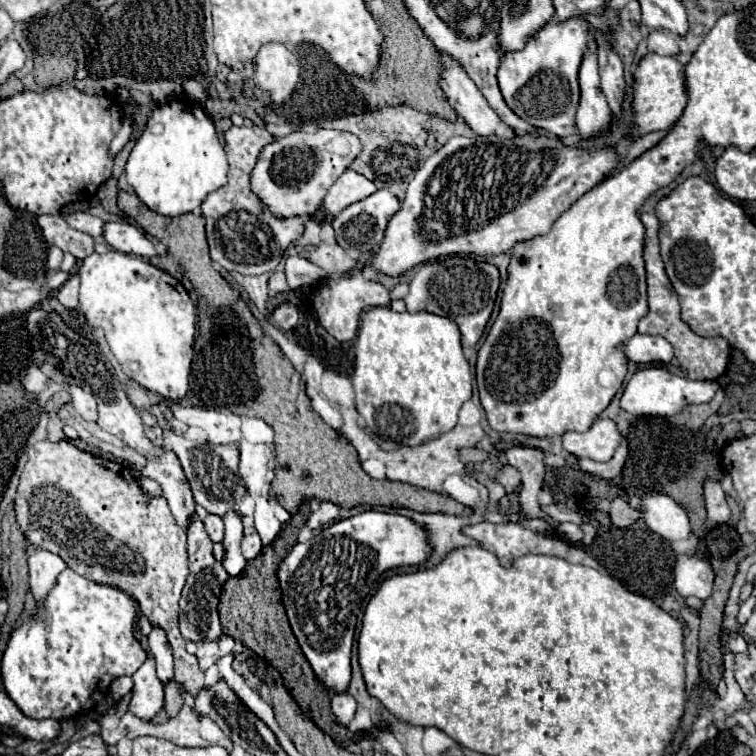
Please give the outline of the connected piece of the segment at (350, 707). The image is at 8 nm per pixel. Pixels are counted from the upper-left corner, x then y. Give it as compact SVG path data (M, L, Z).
M347 691L345 693L333 693L331 695L331 709L337 715L337 721L341 725L349 725L349 721L353 719L353 713L357 709L357 703Z

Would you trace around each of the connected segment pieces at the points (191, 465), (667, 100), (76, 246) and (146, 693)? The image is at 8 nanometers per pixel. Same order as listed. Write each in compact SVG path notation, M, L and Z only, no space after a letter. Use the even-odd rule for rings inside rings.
M165 429L163 447L177 453L197 505L201 505L207 513L213 513L219 517L223 517L229 511L237 511L237 515L241 515L239 505L247 493L247 487L239 475L239 447L237 445L205 443L205 451L203 451L203 445L195 445L195 441L191 439L189 443L183 443L181 435L175 435L173 431Z
M647 53L637 71L635 71L635 133L643 137L651 131L665 131L681 117L687 105L687 85L685 85L685 67L675 57L663 57Z
M39 215L37 225L43 229L49 245L59 247L61 251L69 251L77 259L83 261L93 253L93 239L81 231L71 229L59 215Z
M149 657L133 673L133 691L129 701L129 713L143 721L151 721L163 707L163 683L155 675L155 659Z

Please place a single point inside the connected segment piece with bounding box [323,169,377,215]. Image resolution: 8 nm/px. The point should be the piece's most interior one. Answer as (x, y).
(350, 187)

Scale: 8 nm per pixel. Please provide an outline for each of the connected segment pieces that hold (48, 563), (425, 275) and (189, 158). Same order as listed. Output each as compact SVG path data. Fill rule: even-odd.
M27 547L27 561L29 561L29 585L31 585L31 593L35 597L35 603L41 605L47 597L47 593L53 589L53 583L57 579L57 575L67 567L63 563L63 559L55 553L49 553L45 549Z
M453 255L421 265L413 281L409 283L409 293L405 297L405 303L409 313L429 311L455 321L461 331L463 347L473 347L481 339L483 329L491 317L497 299L497 289L499 289L497 267L483 261L475 261L473 257L467 255Z
M171 101L153 111L143 135L137 139L127 159L125 175L127 175L127 183L135 189L141 203L145 203L151 211L159 215L177 217L177 215L193 213L195 209L201 207L201 203L211 191L223 187L227 183L227 169L229 165L227 165L223 145L219 143L215 125L207 117L207 113L199 105L191 105L185 101Z

